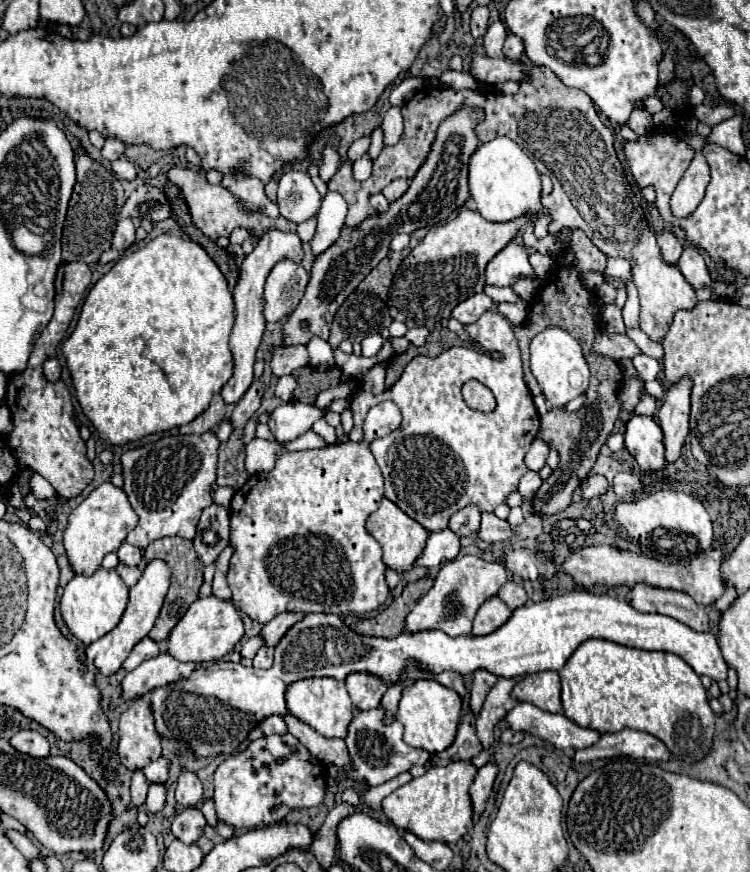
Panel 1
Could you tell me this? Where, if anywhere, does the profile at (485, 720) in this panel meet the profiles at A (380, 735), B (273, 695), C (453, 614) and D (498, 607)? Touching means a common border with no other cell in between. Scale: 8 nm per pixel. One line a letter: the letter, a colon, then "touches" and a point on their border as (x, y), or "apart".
A: apart
B: touches (509, 677)
C: apart
D: apart

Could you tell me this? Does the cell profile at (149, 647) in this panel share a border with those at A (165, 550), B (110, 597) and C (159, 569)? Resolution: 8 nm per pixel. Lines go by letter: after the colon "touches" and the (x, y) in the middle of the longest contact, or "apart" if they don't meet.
A: touches (154, 640)
B: apart
C: touches (132, 649)

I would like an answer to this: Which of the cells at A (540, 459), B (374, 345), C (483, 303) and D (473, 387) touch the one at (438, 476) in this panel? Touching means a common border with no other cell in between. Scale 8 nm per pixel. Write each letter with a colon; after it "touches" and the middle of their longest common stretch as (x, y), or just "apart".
A: touches (526, 452)
B: apart
C: touches (479, 317)
D: touches (486, 387)

